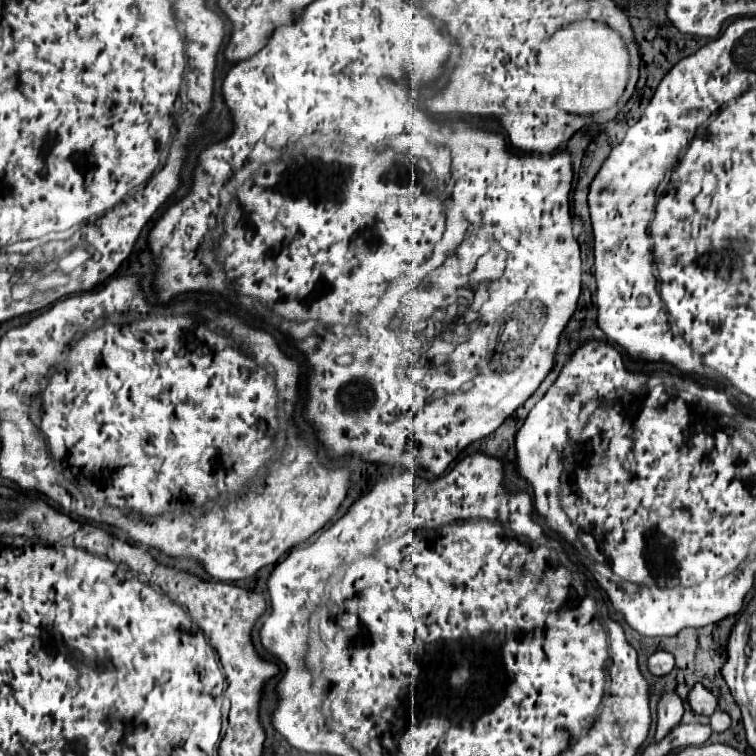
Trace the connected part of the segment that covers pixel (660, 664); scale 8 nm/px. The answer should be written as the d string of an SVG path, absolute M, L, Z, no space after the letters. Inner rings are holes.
M656 651L650 659L648 659L648 669L654 675L666 675L674 669L674 655L668 651Z

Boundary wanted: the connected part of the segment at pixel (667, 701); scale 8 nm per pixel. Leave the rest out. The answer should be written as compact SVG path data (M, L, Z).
M666 691L658 703L658 721L656 721L656 741L662 741L676 725L680 725L684 715L684 707L682 707L682 699L672 693Z

